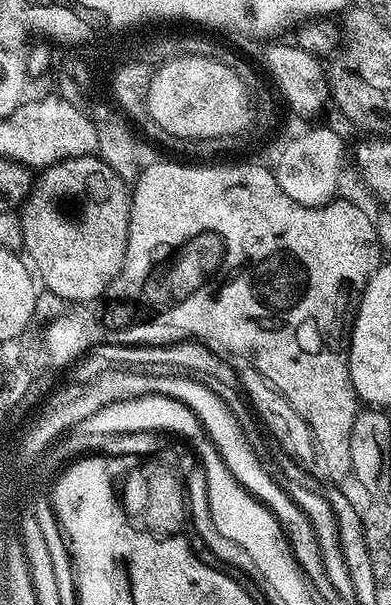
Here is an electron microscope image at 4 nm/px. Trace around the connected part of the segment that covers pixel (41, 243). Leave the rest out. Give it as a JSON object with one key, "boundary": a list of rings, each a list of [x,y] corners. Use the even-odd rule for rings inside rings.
{"boundary":[[[96,154],[80,155],[79,161],[63,159],[63,165],[52,163],[38,175],[19,207],[24,250],[29,251],[27,255],[31,261],[39,261],[37,268],[43,269],[43,281],[51,293],[61,298],[73,299],[75,302],[100,300],[108,292],[113,278],[121,272],[125,260],[129,240],[130,188]],[[83,177],[87,177],[87,203],[83,205],[87,207],[89,223],[75,225],[69,221],[55,221],[47,217],[47,205],[57,205],[59,201],[61,205],[65,205],[63,199],[67,193],[85,187]],[[117,195],[121,195],[121,201]],[[119,209],[121,223],[115,223],[115,217],[119,217]],[[107,215],[109,219],[113,219],[113,223],[105,223]]]}

